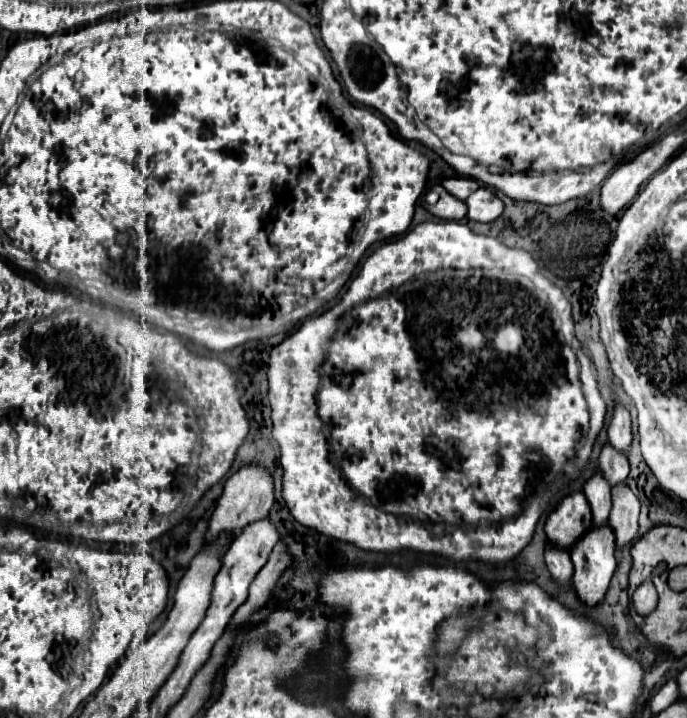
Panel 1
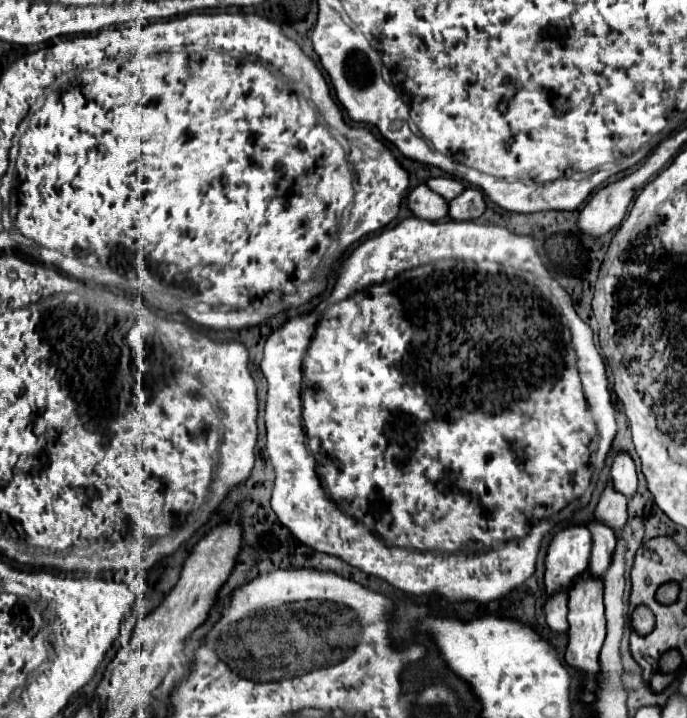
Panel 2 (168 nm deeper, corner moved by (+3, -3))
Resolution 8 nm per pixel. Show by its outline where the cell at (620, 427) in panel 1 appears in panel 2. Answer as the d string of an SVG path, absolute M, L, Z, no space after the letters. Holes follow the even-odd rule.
M619 449L613 455L613 463L611 463L611 479L617 491L621 491L623 495L631 497L637 489L637 475L635 475L635 461L631 457L629 451Z

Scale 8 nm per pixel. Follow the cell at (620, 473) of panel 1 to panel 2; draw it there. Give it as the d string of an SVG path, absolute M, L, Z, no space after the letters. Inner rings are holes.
M607 481L597 509L595 509L595 517L599 521L603 521L605 525L609 525L611 529L623 529L627 523L627 497L619 491L615 491L613 481Z

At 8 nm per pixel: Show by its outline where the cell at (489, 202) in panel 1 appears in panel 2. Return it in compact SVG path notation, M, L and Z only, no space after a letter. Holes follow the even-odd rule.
M467 189L461 193L461 197L455 197L455 201L449 203L449 217L455 221L477 219L483 213L485 213L485 201L479 189Z

